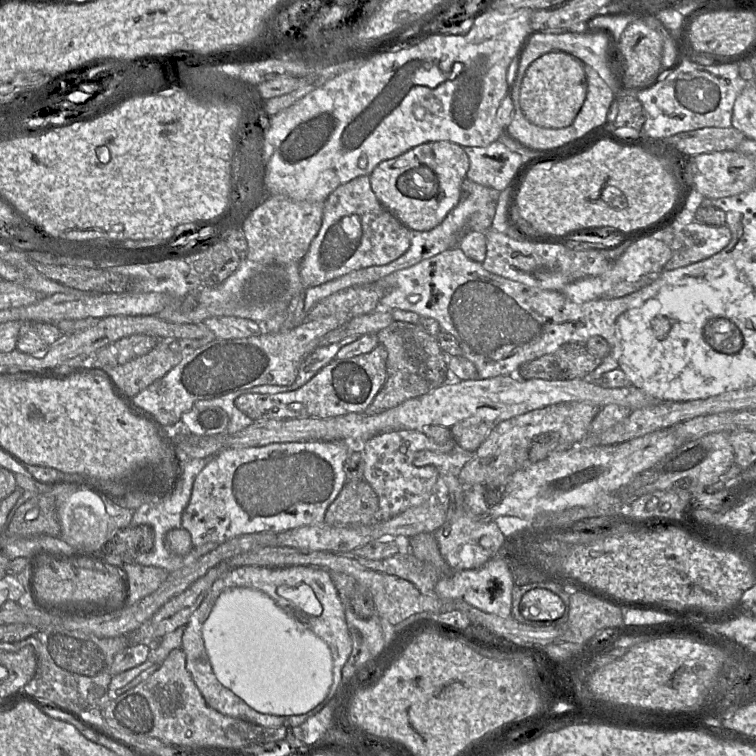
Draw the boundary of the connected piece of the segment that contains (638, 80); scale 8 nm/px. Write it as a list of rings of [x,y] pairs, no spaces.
[[[636,21],[626,27],[618,44],[624,61],[626,90],[651,86],[660,78],[663,38],[658,31]]]

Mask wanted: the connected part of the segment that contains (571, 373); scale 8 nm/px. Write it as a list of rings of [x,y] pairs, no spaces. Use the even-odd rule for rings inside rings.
[[[568,342],[556,351],[527,361],[517,370],[525,380],[586,379],[601,363],[584,344]]]

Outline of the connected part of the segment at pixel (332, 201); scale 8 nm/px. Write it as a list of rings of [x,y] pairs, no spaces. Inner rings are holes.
[[[359,176],[340,185],[323,203],[323,218],[319,232],[306,255],[299,261],[301,280],[305,288],[338,279],[355,270],[385,265],[402,256],[410,247],[410,229],[387,210],[374,194],[369,176]]]

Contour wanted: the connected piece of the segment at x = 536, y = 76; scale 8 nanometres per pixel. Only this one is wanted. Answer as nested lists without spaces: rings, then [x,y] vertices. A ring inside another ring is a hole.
[[[550,52],[533,61],[527,68],[519,87],[519,104],[531,123],[549,129],[570,126],[586,98],[587,76],[584,66],[572,55]]]

